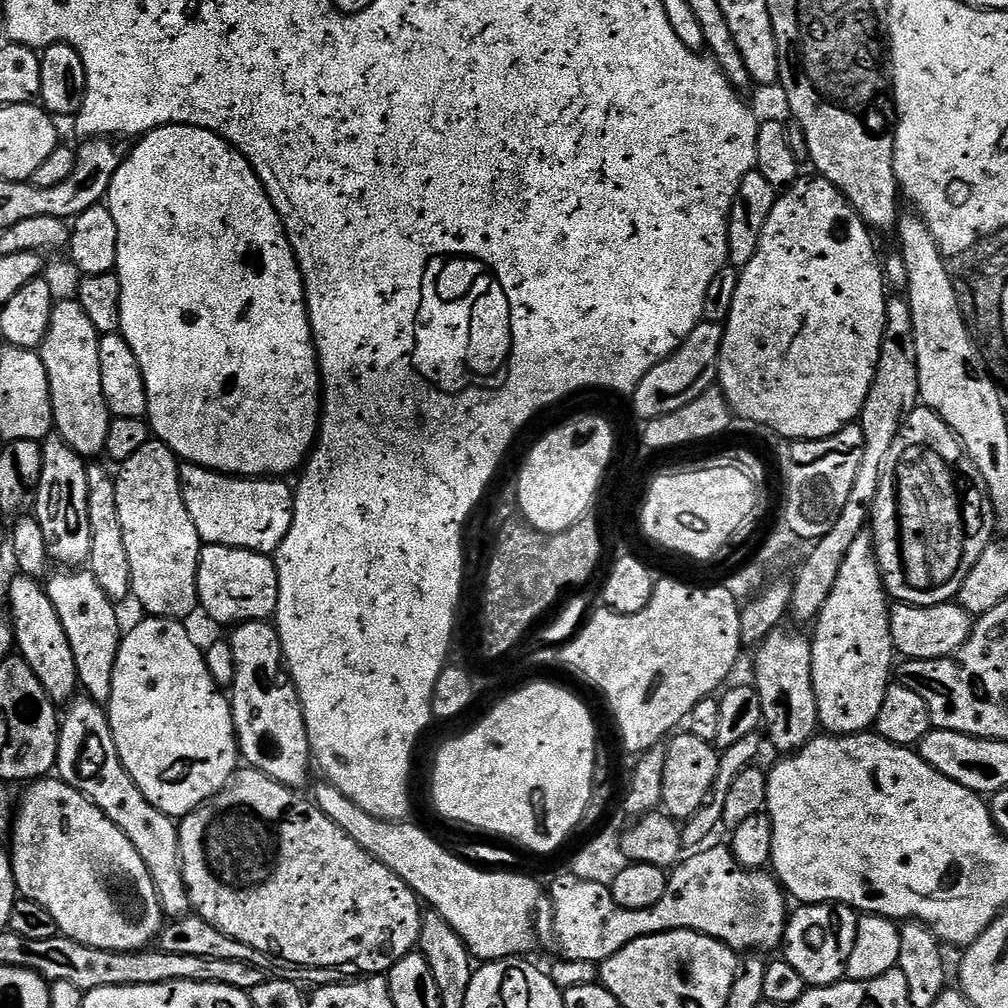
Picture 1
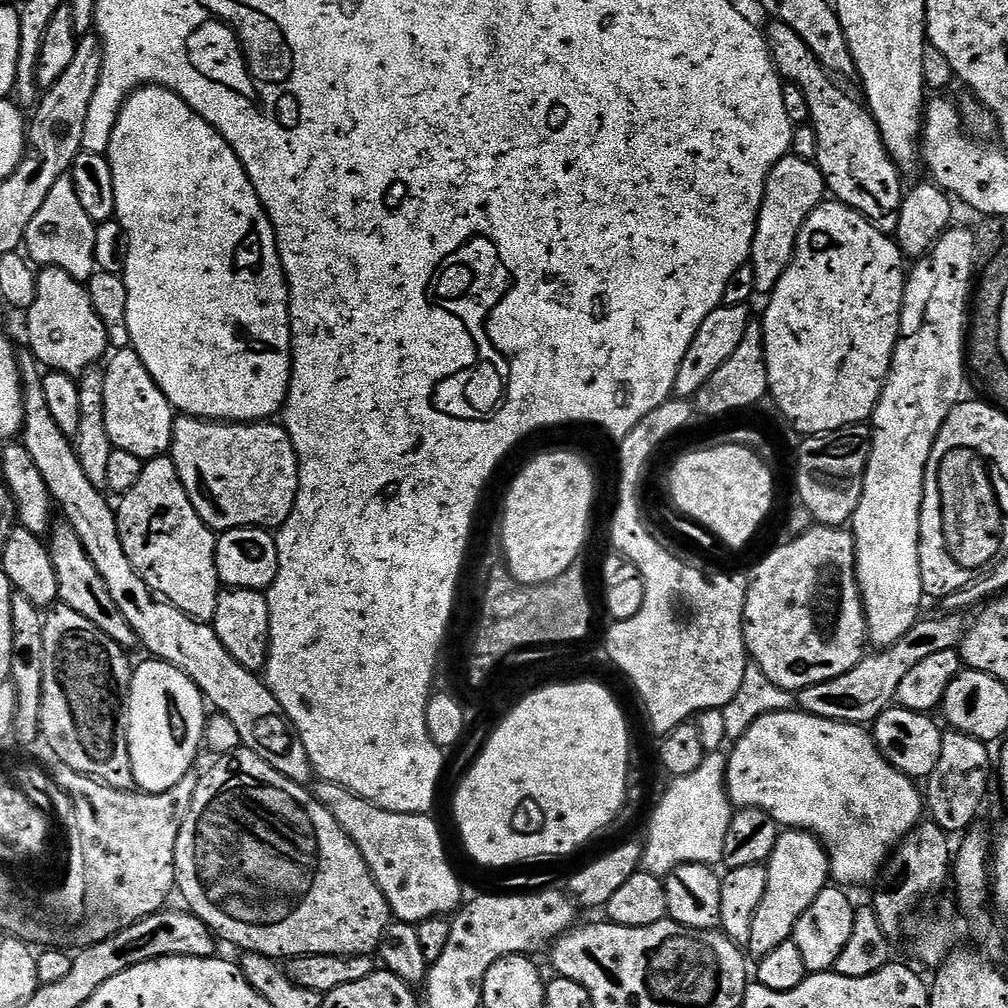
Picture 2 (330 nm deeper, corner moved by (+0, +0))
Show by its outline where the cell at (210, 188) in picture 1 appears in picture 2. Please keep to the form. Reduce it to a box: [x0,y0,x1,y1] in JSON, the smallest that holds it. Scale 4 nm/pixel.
[106,86,292,424]

